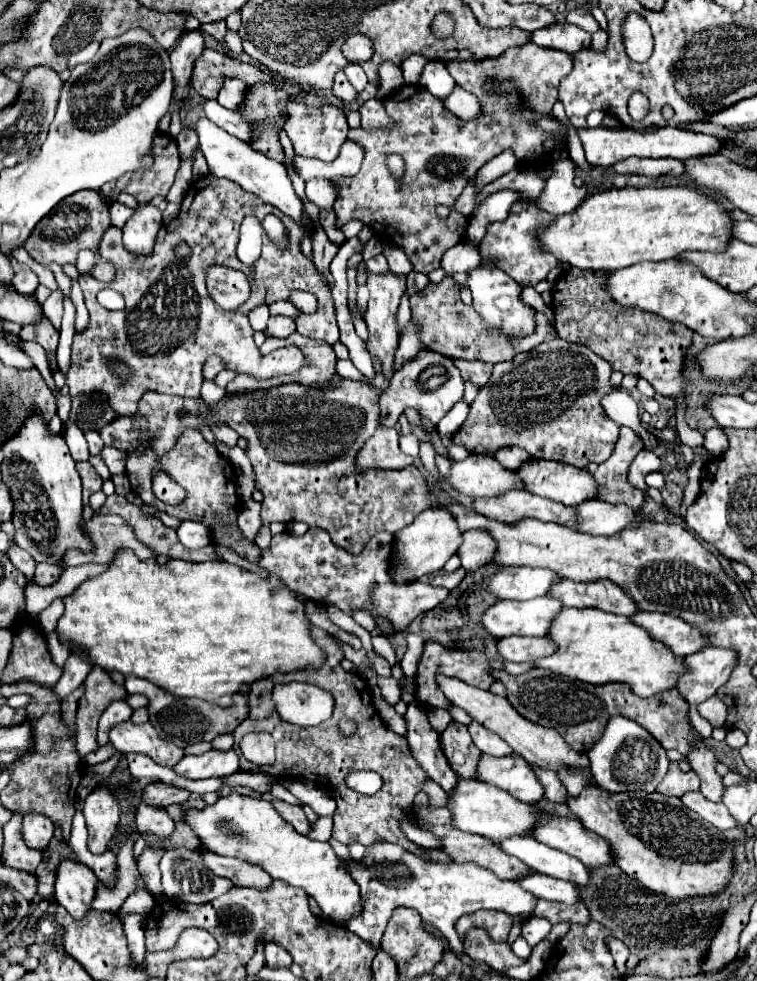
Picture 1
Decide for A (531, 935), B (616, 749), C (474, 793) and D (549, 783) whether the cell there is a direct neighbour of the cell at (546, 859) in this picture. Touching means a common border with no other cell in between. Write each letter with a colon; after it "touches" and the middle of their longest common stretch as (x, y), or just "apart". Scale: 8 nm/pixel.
A: apart
B: apart
C: touches (514, 836)
D: apart

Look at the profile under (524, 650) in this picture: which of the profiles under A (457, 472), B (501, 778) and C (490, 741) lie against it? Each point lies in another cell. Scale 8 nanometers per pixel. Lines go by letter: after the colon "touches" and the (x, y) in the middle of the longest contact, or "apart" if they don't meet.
A: apart
B: apart
C: apart

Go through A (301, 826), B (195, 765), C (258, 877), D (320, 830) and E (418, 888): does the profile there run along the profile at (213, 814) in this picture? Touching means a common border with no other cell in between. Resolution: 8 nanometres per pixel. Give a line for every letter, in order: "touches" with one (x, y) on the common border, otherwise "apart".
A: touches (286, 820)
B: apart
C: touches (240, 859)
D: touches (316, 839)
E: touches (359, 892)

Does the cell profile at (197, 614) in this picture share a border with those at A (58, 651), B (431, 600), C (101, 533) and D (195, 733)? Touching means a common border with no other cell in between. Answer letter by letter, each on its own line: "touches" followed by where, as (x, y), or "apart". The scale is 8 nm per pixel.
A: touches (63, 641)
B: touches (287, 585)
C: touches (133, 552)
D: touches (183, 697)

